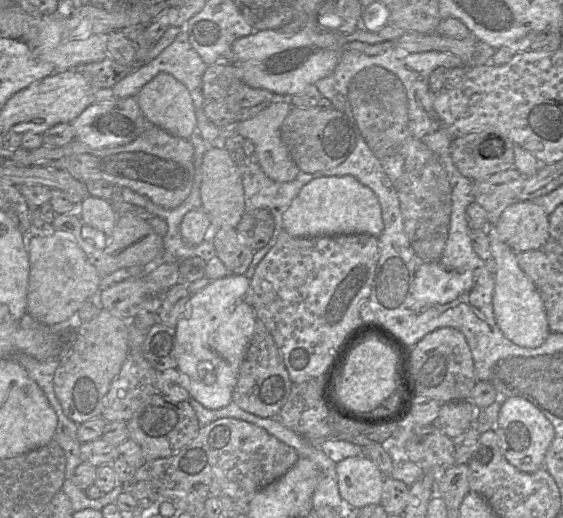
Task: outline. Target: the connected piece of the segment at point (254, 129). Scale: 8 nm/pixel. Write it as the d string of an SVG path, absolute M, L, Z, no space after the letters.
M272 102L262 112L242 121L240 125L240 134L254 143L257 161L264 173L279 183L293 181L300 172L281 136L282 124L291 109L289 102Z

